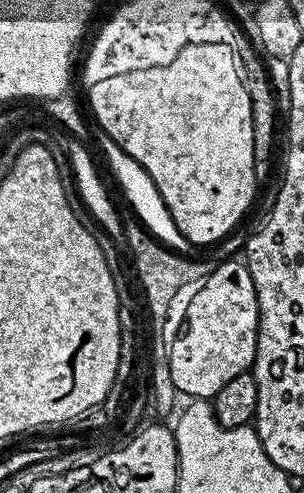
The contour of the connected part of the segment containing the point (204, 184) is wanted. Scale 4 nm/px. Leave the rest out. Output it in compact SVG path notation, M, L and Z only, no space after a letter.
M216 43L205 45L186 45L173 62L155 69L137 70L133 73L111 77L105 82L98 82L86 89L87 100L91 103L91 112L100 124L101 132L108 135L129 158L137 161L152 179L153 185L160 192L169 214L176 223L176 228L187 240L188 245L215 244L222 236L227 236L239 224L239 219L247 212L247 207L255 200L255 155L253 154L253 114L251 113L251 99L247 93L247 82L239 66L239 58L235 55L234 47Z

